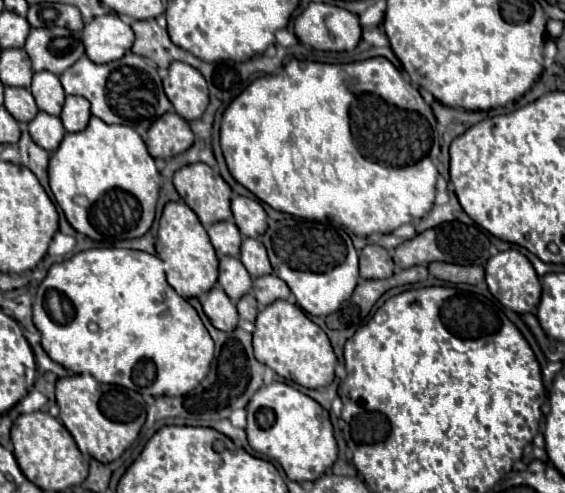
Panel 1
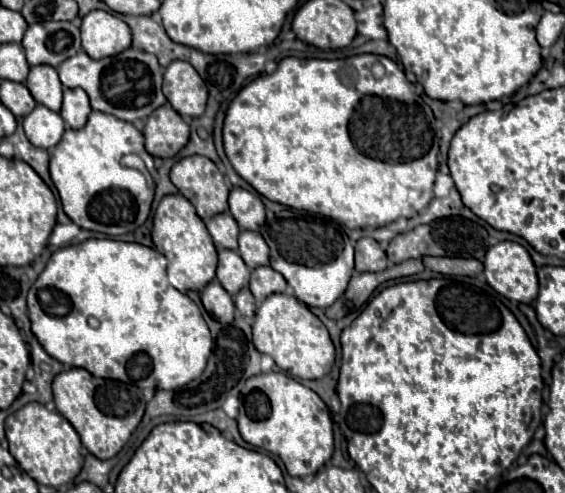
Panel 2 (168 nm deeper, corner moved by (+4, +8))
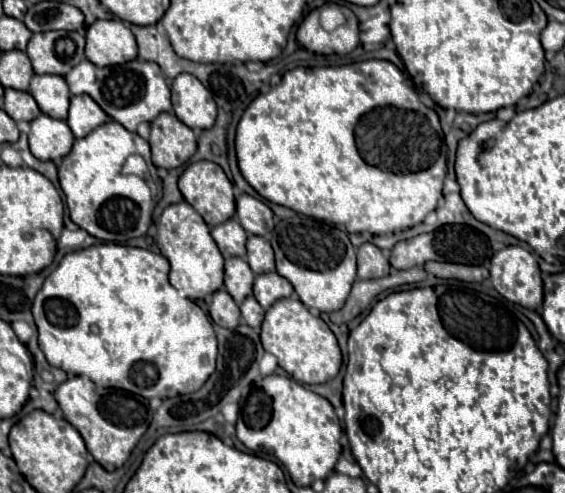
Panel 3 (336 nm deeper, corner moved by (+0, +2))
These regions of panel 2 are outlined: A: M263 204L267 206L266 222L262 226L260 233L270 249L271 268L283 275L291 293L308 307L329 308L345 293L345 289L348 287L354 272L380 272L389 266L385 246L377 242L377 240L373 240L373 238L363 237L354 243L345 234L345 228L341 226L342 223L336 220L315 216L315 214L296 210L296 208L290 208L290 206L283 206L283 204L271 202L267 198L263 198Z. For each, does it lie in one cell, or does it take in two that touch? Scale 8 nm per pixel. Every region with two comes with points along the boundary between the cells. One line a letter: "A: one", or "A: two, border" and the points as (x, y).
A: two, border (354, 243), (353, 269), (355, 271)

